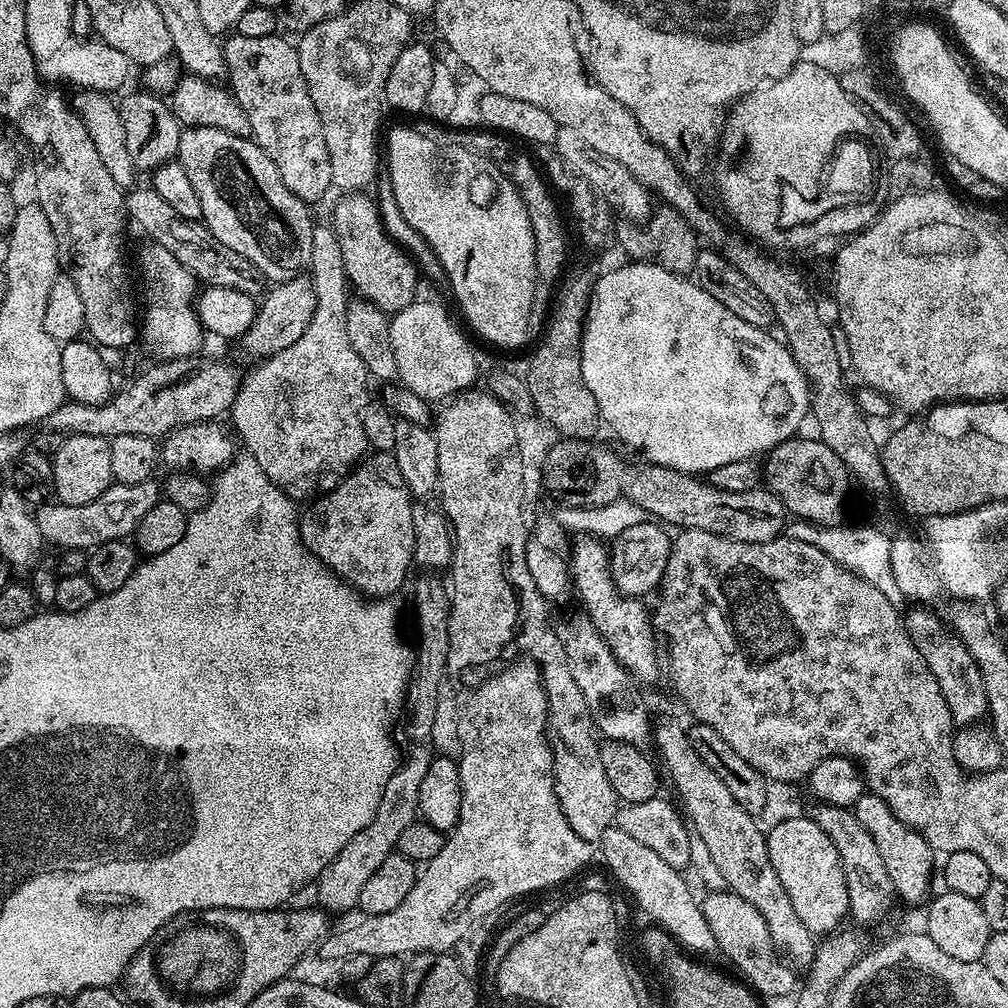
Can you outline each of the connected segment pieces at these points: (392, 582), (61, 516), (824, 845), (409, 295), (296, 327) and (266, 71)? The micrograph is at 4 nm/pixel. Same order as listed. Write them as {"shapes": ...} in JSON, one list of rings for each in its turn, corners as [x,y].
{"shapes":[[[[376,452],[361,460],[360,463],[345,476],[344,481],[342,481],[337,488],[332,488],[330,491],[324,493],[323,496],[319,497],[319,499],[313,503],[316,505],[314,505],[305,516],[303,513],[303,515],[299,517],[300,537],[307,548],[310,549],[331,572],[335,572],[336,575],[345,580],[347,584],[352,585],[357,592],[368,598],[392,598],[395,597],[395,592],[403,586],[404,579],[408,576],[408,567],[413,567],[414,564],[412,551],[416,545],[414,542],[414,518],[416,517],[416,512],[414,511],[414,507],[412,508],[412,503],[414,503],[414,497],[412,493],[408,491],[406,482],[402,478],[402,470],[398,470],[398,462],[395,456],[393,456],[391,452]]],[[[149,482],[147,484],[117,484],[112,483],[109,488],[94,502],[86,502],[86,506],[66,506],[59,502],[45,502],[35,509],[38,530],[42,530],[42,538],[45,545],[57,544],[60,548],[88,548],[95,550],[103,546],[106,542],[114,542],[131,537],[142,518],[154,510],[154,506],[162,499],[162,488],[159,483]]],[[[797,814],[774,826],[774,830],[766,833],[766,839],[774,874],[778,874],[782,890],[790,894],[794,914],[798,914],[798,918],[802,918],[802,922],[814,934],[835,933],[843,925],[840,923],[844,916],[846,920],[849,915],[848,891],[838,850],[834,850],[834,842],[830,842],[826,830],[822,830],[822,826],[818,826],[818,822],[811,820],[808,815]]],[[[344,194],[341,200],[332,208],[332,220],[330,227],[336,232],[338,246],[342,246],[342,262],[346,266],[349,285],[354,289],[357,297],[369,300],[378,310],[386,314],[401,312],[412,301],[417,299],[416,280],[418,281],[418,269],[416,264],[408,257],[400,245],[395,244],[390,234],[384,228],[380,217],[380,206],[375,199],[368,194]]],[[[301,274],[292,280],[273,283],[263,293],[254,322],[248,327],[246,334],[240,337],[238,347],[248,356],[267,358],[286,350],[286,346],[294,346],[294,342],[298,342],[298,338],[302,338],[302,334],[313,327],[315,301],[314,286],[307,275]]],[[[232,34],[223,41],[224,61],[228,67],[227,83],[236,101],[246,110],[246,118],[250,118],[251,139],[274,162],[278,174],[282,174],[282,182],[290,191],[305,202],[320,200],[333,187],[330,174],[330,150],[326,150],[326,138],[322,134],[322,118],[318,118],[318,110],[314,110],[314,98],[310,98],[310,90],[302,78],[302,66],[296,53],[295,43],[287,44],[277,34],[266,38],[246,38]]]]}

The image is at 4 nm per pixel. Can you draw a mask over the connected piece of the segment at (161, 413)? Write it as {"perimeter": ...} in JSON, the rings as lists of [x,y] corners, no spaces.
{"perimeter":[[[177,358],[159,362],[146,369],[129,388],[117,391],[105,404],[66,402],[48,416],[47,431],[58,432],[63,437],[94,434],[111,438],[118,434],[138,434],[163,438],[176,428],[216,420],[231,409],[240,389],[242,372],[224,360],[200,359]]]}

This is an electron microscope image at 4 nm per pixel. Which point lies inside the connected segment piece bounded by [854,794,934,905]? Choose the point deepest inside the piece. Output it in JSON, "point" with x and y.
{"point":[908,857]}

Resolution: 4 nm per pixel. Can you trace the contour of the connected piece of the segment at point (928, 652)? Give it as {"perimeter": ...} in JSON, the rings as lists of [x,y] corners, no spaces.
{"perimeter":[[[916,606],[909,616],[906,616],[906,627],[912,641],[916,644],[916,649],[919,650],[920,656],[928,664],[928,669],[934,674],[934,678],[938,682],[938,686],[942,690],[942,698],[946,698],[946,706],[952,715],[953,725],[956,726],[972,726],[977,722],[985,719],[988,711],[988,703],[986,702],[986,690],[982,682],[982,674],[978,670],[978,666],[974,662],[974,658],[970,654],[970,650],[966,650],[966,646],[961,642],[959,636],[953,634],[947,627],[940,625],[940,620],[932,612],[927,612],[927,607]]]}

